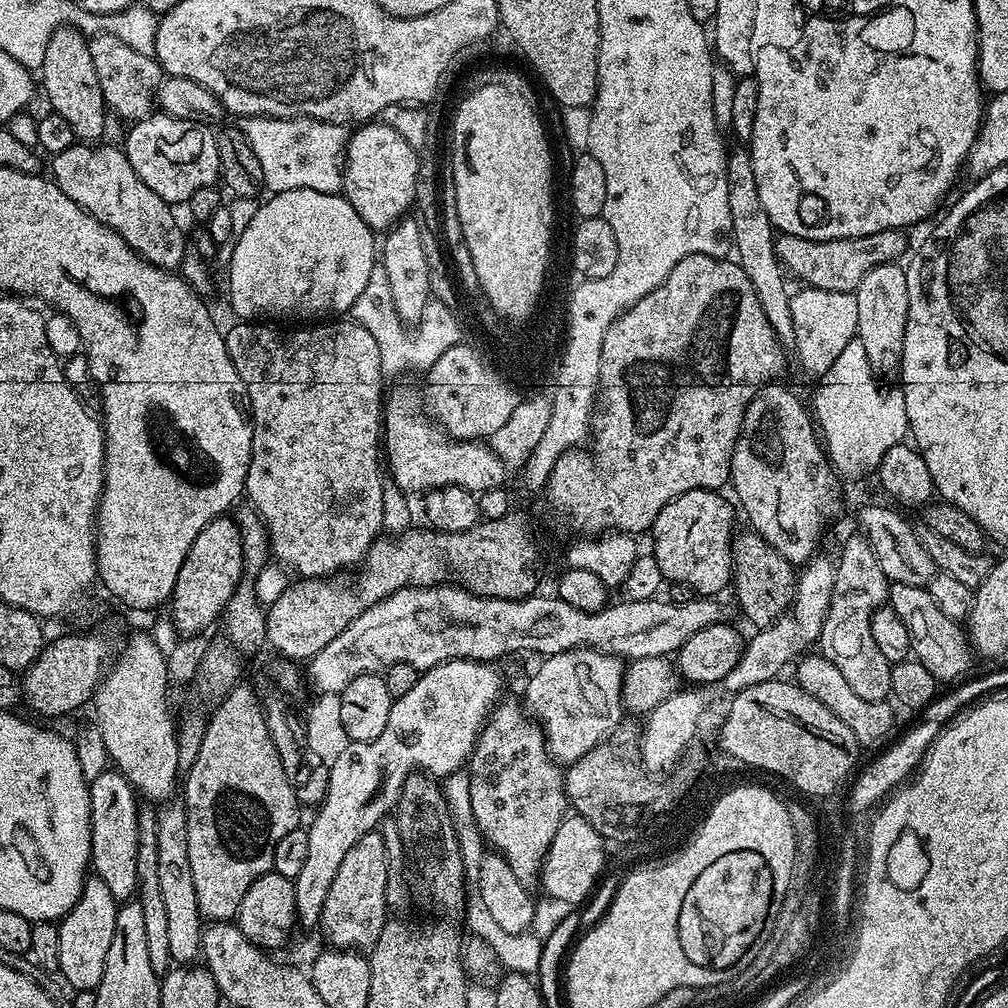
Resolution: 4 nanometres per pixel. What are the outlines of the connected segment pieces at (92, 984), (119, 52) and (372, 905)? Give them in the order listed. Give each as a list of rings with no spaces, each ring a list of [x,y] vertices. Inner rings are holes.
[[[97,878],[85,879],[84,889],[74,902],[74,906],[59,921],[60,933],[58,934],[58,962],[60,963],[59,975],[63,976],[64,983],[69,989],[76,992],[91,992],[102,982],[102,970],[106,970],[106,954],[110,950],[110,941],[114,938],[114,918],[118,907],[117,900],[105,882]]]
[[[105,32],[93,35],[89,39],[90,58],[94,58],[94,70],[98,70],[98,82],[102,86],[104,103],[112,108],[127,122],[144,120],[153,115],[156,91],[162,79],[160,63],[152,56],[138,54],[126,46],[114,34]]]
[[[379,831],[367,832],[362,838],[358,838],[358,842],[350,846],[346,858],[342,858],[338,874],[334,874],[334,883],[330,886],[330,894],[326,894],[318,925],[319,931],[324,931],[325,938],[332,943],[329,945],[333,949],[371,950],[389,919],[387,886],[390,844],[380,835]]]

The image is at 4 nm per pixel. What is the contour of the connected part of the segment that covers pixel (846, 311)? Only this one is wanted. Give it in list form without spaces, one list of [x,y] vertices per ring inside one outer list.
[[[807,286],[799,290],[801,292],[793,291],[789,298],[794,324],[794,352],[812,378],[819,378],[826,374],[826,370],[830,370],[830,366],[834,366],[842,349],[857,339],[858,298],[855,292],[818,290]]]

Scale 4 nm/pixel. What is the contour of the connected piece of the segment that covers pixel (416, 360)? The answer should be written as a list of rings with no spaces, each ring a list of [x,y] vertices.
[[[378,266],[370,274],[370,282],[366,282],[366,290],[358,294],[358,302],[354,302],[350,313],[351,319],[357,324],[361,324],[366,330],[370,330],[374,342],[378,342],[380,351],[380,368],[385,377],[392,378],[398,376],[407,368],[420,368],[426,370],[450,346],[461,343],[460,324],[456,321],[456,316],[444,304],[429,303],[426,313],[428,320],[428,340],[424,340],[424,332],[416,328],[411,332],[411,327],[406,326],[405,321],[401,320],[398,310],[394,310],[394,297],[390,294],[390,278],[386,278],[386,270]]]

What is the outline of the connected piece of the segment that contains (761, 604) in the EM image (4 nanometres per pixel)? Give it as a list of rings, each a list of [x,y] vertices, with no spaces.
[[[751,530],[737,531],[732,538],[732,583],[731,591],[736,591],[736,600],[744,611],[744,616],[759,630],[768,628],[792,607],[795,598],[797,569],[789,560],[782,558],[770,542]]]

